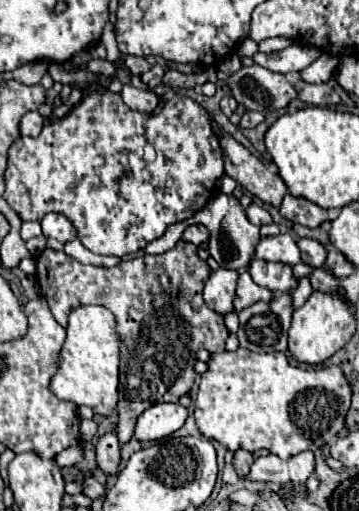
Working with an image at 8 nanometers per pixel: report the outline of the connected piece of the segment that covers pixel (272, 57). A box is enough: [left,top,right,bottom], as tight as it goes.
[253,44,321,74]

